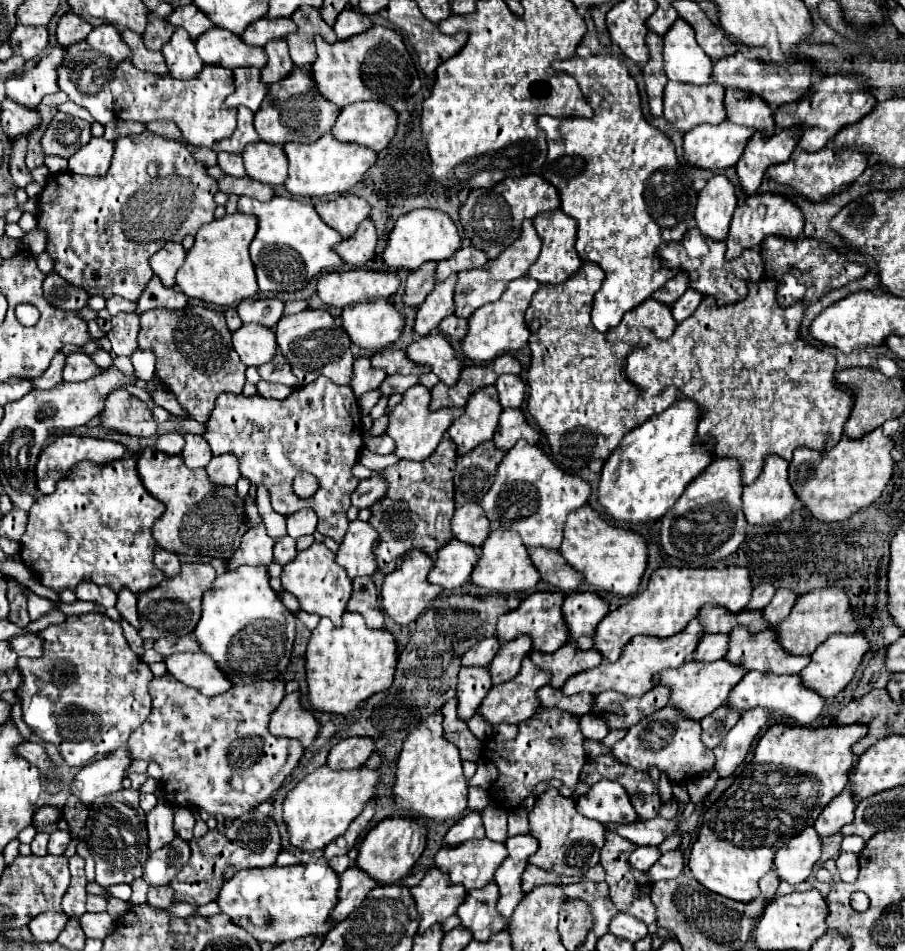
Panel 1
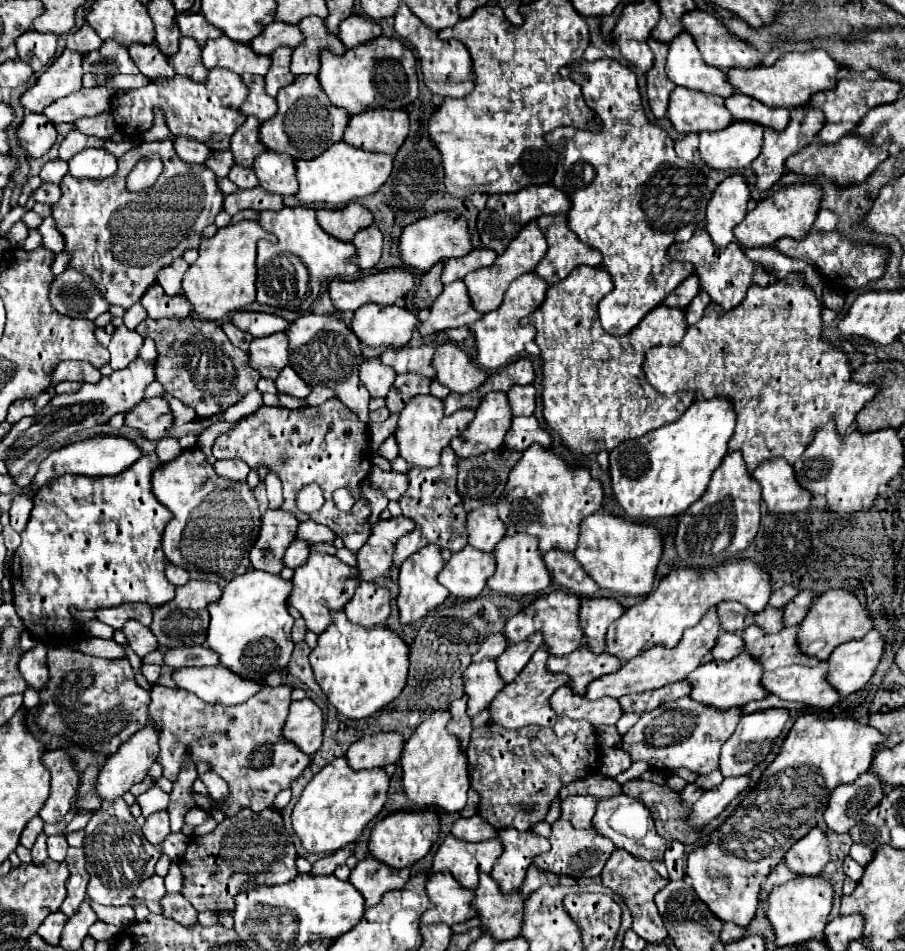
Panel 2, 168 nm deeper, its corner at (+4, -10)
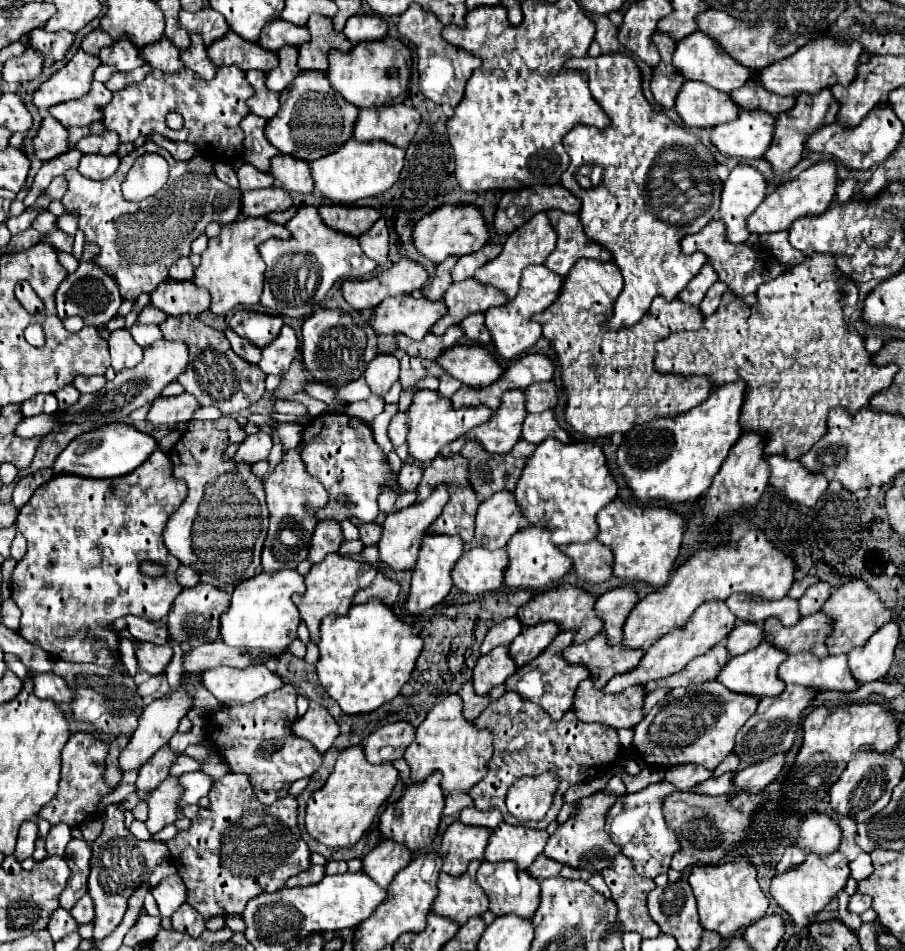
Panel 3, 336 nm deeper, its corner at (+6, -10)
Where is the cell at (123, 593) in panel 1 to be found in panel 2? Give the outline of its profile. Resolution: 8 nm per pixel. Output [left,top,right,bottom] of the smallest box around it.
[122,621,158,659]

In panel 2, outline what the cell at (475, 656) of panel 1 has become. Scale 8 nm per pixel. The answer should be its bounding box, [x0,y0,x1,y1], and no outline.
[472,633,510,661]

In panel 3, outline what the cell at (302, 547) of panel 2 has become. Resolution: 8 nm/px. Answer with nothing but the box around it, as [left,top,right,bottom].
[308,521,342,563]

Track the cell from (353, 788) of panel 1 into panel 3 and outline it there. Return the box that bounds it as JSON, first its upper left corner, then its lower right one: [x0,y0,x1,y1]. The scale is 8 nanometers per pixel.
[306,745,398,847]

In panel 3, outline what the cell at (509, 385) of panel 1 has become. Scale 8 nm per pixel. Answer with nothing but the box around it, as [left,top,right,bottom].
[524,381,556,413]

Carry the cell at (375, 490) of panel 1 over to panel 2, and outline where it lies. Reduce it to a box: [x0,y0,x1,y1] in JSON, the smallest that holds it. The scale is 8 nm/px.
[370,465,408,501]

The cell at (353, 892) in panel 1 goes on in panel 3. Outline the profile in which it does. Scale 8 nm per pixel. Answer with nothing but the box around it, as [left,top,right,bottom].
[362,841,412,889]

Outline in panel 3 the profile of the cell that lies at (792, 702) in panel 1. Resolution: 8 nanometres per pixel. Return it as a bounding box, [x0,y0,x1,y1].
[778,655,858,691]

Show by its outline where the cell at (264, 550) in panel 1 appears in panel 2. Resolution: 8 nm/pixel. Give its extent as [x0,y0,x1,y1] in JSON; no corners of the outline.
[250,509,300,573]

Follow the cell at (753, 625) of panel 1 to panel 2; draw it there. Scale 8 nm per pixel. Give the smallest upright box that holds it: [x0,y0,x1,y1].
[754,607,784,633]

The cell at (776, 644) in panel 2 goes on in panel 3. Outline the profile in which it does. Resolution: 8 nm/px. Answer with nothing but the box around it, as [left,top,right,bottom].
[764,613,828,659]

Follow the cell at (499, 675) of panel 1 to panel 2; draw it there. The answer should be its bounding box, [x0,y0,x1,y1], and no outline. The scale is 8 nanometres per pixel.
[496,633,544,683]

